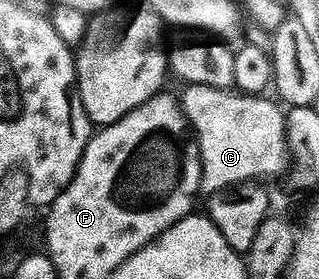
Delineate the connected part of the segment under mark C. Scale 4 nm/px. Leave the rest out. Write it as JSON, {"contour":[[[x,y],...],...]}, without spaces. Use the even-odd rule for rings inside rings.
{"contour":[[[188,85],[182,91],[181,113],[184,118],[187,116],[186,124],[191,129],[195,128],[194,140],[199,146],[199,157],[203,164],[202,188],[207,193],[222,194],[227,191],[222,189],[227,189],[230,185],[243,187],[248,183],[263,183],[266,177],[288,172],[287,118],[284,110],[274,100],[266,101],[267,97],[263,95],[248,96],[239,91],[214,89],[208,85]]]}

